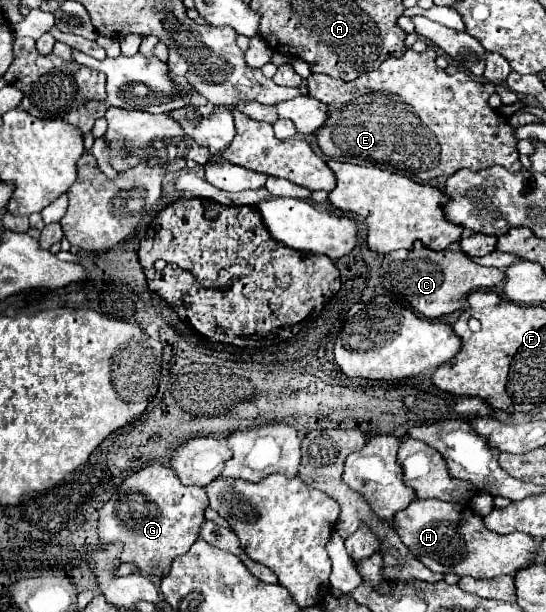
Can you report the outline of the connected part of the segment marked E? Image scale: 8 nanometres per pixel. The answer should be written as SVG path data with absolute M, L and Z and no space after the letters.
M408 49L400 59L386 59L378 69L364 73L354 81L338 81L330 75L312 73L308 77L310 97L330 107L326 125L316 133L322 153L328 157L346 157L346 161L360 165L382 167L420 183L442 175L448 177L464 167L480 171L490 165L502 165L508 171L520 171L522 163L518 159L520 153L516 149L518 139L514 129L488 105L488 97L496 91L494 85L474 79L468 73L448 75L444 69L436 67L434 59L434 49L422 53Z

